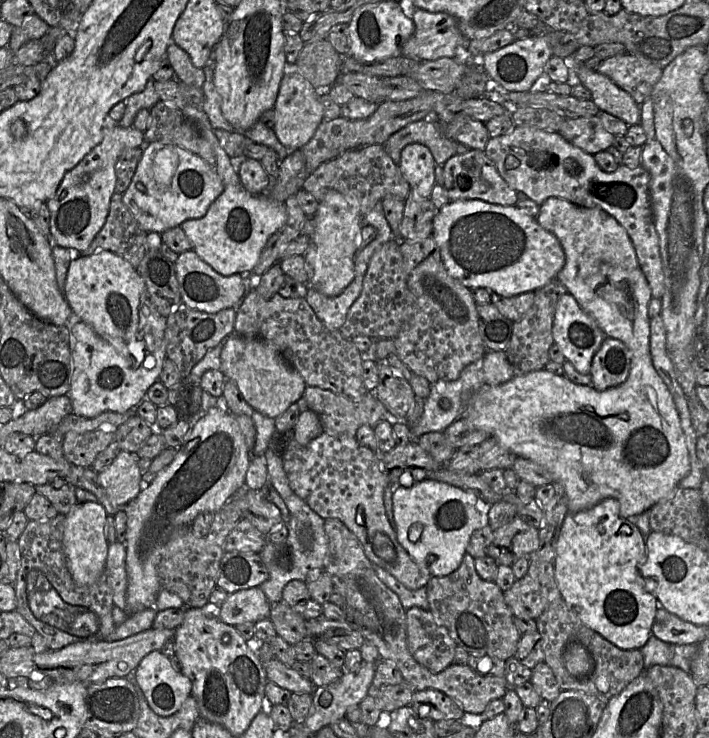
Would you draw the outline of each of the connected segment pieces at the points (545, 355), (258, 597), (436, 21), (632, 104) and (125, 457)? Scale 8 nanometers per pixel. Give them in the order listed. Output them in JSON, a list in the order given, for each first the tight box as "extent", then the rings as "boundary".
[{"extent":[504,280,568,373],"boundary":[[[551,280],[534,292],[531,308],[518,322],[514,322],[511,340],[504,352],[517,373],[543,370],[550,361],[549,349],[554,344],[552,327],[555,309],[559,298],[566,293],[568,291],[560,281]]]},{"extent":[220,587,271,626],"boundary":[[[260,587],[239,590],[228,595],[221,605],[220,620],[236,626],[269,618],[271,603]]]},{"extent":[400,8,473,64],"boundary":[[[415,8],[411,15],[415,30],[410,39],[402,46],[400,56],[423,61],[436,60],[447,57],[461,60],[467,64],[473,55],[469,54],[467,48],[468,40],[460,31],[458,21],[455,17],[444,12],[429,12]]]},{"extent":[564,55,641,125],"boundary":[[[574,55],[564,58],[570,71],[575,70],[577,78],[591,92],[591,100],[601,111],[610,113],[628,125],[640,124],[641,108],[633,97],[621,89],[610,78],[598,71],[585,67],[575,60]]]},{"extent":[98,450,144,507],"boundary":[[[122,450],[110,466],[98,472],[98,482],[114,507],[123,507],[144,487],[140,460],[137,452]]]}]

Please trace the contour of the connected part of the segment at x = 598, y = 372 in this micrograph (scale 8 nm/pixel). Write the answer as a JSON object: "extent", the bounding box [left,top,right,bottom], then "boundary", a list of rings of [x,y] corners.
{"extent":[591,337,631,391],"boundary":[[[606,337],[591,362],[591,386],[603,391],[624,383],[631,369],[631,352],[620,340]]]}

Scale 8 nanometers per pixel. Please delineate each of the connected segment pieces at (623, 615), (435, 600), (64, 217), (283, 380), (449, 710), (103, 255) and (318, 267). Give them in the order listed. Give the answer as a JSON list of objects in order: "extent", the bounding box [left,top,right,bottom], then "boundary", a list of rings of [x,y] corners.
[{"extent":[554,498,660,650],"boundary":[[[614,498],[604,499],[595,506],[583,511],[576,513],[568,512],[563,520],[556,545],[556,555],[554,559],[554,576],[562,599],[586,626],[600,634],[602,637],[620,649],[640,650],[647,643],[652,635],[651,628],[654,622],[656,611],[660,607],[656,597],[646,590],[644,580],[638,571],[638,563],[645,556],[645,552],[645,537],[641,534],[636,525],[629,522],[628,519],[621,517],[619,513],[619,503]]]},{"extent":[426,553,520,660],"boundary":[[[465,553],[461,564],[452,573],[445,576],[431,576],[426,586],[426,594],[430,611],[435,620],[444,626],[456,646],[465,649],[470,656],[492,656],[500,660],[507,660],[514,656],[520,634],[517,630],[510,608],[505,602],[504,592],[494,581],[483,580],[476,572],[474,557]]]},{"extent":[46,125,145,251],"boundary":[[[115,125],[104,127],[104,137],[74,168],[69,170],[61,180],[54,195],[46,201],[50,211],[50,232],[57,246],[85,251],[101,230],[107,219],[112,195],[115,193],[115,164],[121,152],[127,148],[141,147],[145,142],[144,132],[135,127]]]},{"extent":[220,334,307,419],"boundary":[[[232,334],[222,343],[220,358],[220,370],[227,380],[235,382],[245,401],[254,410],[270,418],[275,419],[290,405],[299,400],[307,387],[302,376],[282,357],[272,344],[263,339]]]},{"extent":[408,689,465,721],"boundary":[[[435,689],[416,691],[408,706],[419,717],[433,721],[459,720],[465,713],[453,699]]]},{"extent":[63,250,145,342],"boundary":[[[107,250],[73,259],[63,290],[74,318],[87,323],[105,339],[121,339],[125,342],[136,335],[140,299],[145,293],[145,283],[136,269],[124,258]]]},{"extent":[304,190,364,297],"boundary":[[[336,190],[325,194],[316,215],[316,228],[304,254],[310,276],[309,286],[326,296],[334,297],[340,295],[354,279],[354,258],[362,243],[360,234],[364,226],[363,215],[359,207],[352,206]]]}]

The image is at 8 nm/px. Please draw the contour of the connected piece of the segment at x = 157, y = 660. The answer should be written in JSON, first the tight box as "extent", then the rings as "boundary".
{"extent":[133,650,192,716],"boundary":[[[160,650],[145,656],[133,673],[149,707],[159,716],[173,715],[186,698],[192,695],[190,679],[176,671],[169,657]]]}

